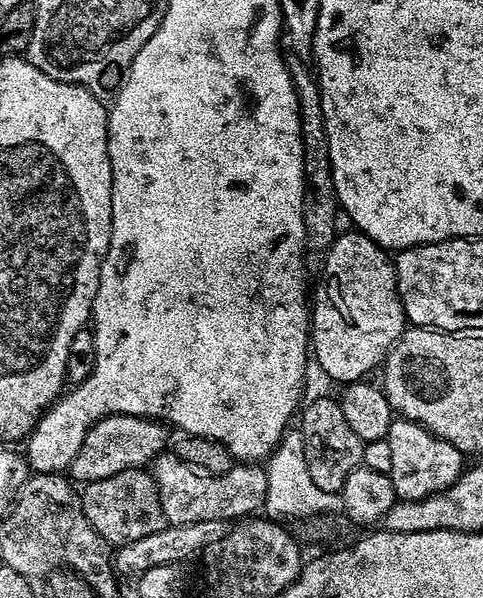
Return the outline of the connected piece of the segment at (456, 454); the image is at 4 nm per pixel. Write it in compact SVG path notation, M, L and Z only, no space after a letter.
M392 418L386 438L393 464L390 476L395 494L400 500L425 499L443 491L456 483L465 470L464 452L458 451L453 445L449 445L449 441L437 437L433 432L426 431L412 419Z

